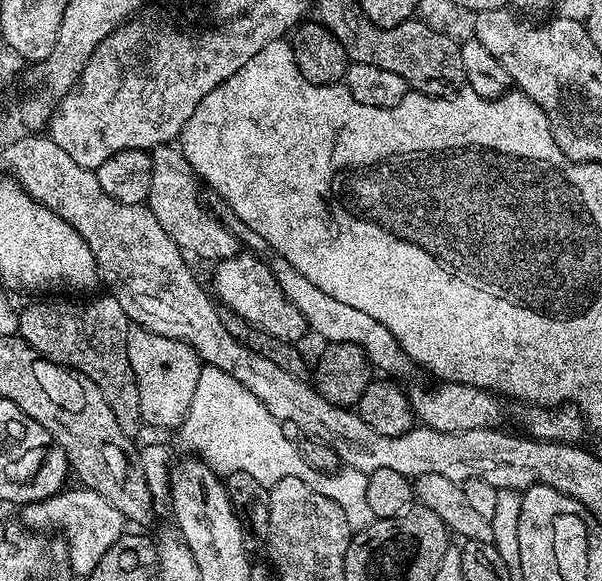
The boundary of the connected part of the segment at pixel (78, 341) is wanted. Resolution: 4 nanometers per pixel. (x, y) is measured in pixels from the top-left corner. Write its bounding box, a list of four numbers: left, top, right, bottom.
[17,296,143,439]

